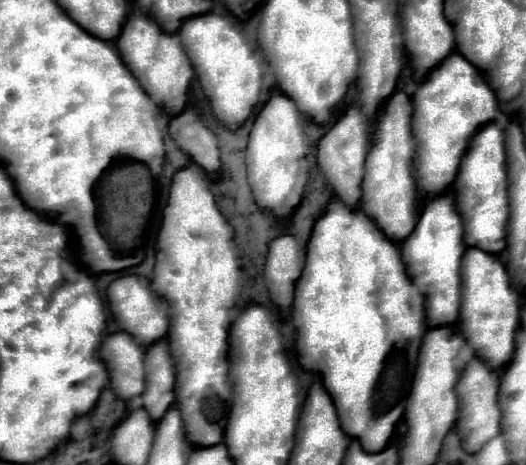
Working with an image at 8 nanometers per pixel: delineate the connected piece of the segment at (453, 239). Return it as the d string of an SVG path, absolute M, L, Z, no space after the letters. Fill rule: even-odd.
M440 194L422 210L422 216L414 232L402 240L402 260L406 272L418 288L424 288L426 296L426 326L456 326L458 306L460 306L460 262L466 252L462 246L462 220L454 210L454 196Z

